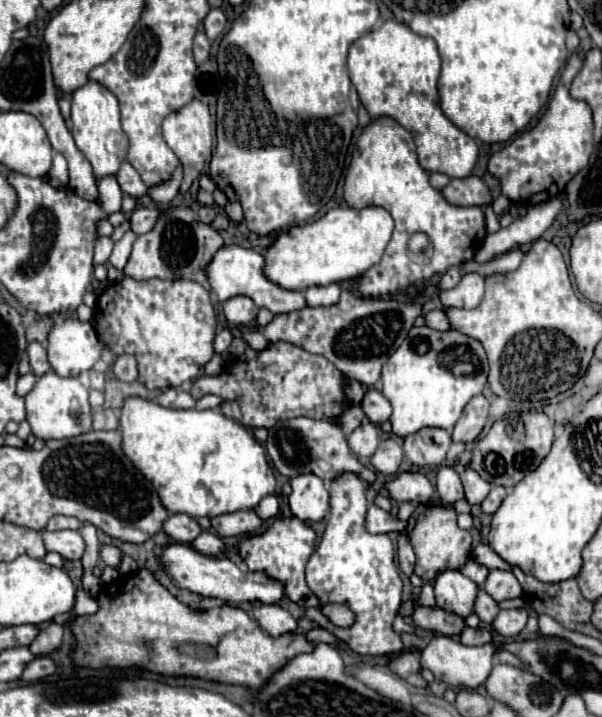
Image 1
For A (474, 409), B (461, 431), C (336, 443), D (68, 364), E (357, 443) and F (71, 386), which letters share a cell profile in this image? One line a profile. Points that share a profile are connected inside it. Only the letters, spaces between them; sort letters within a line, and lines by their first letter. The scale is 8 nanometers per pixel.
A B
C
D
E
F

